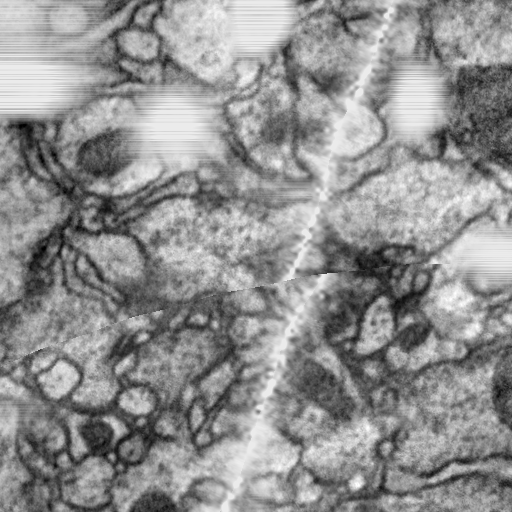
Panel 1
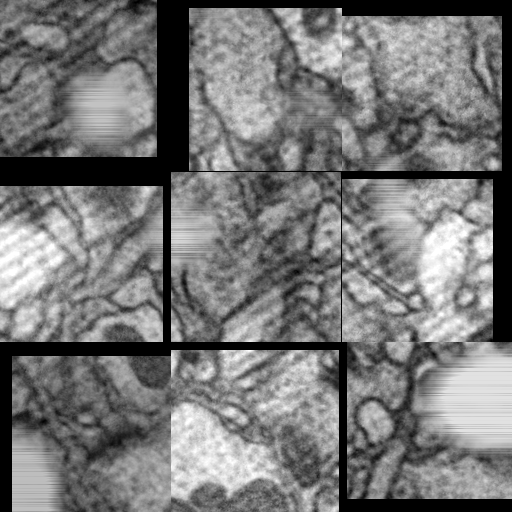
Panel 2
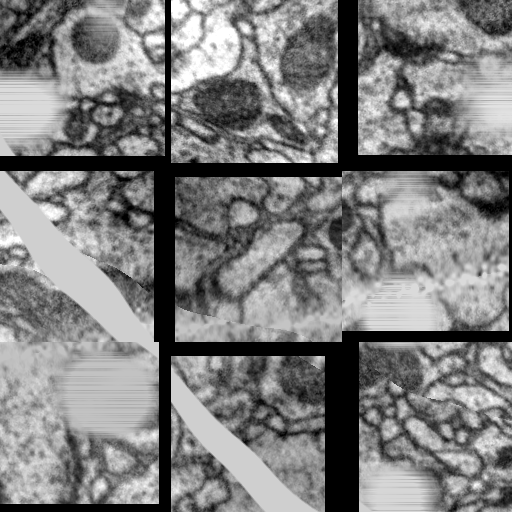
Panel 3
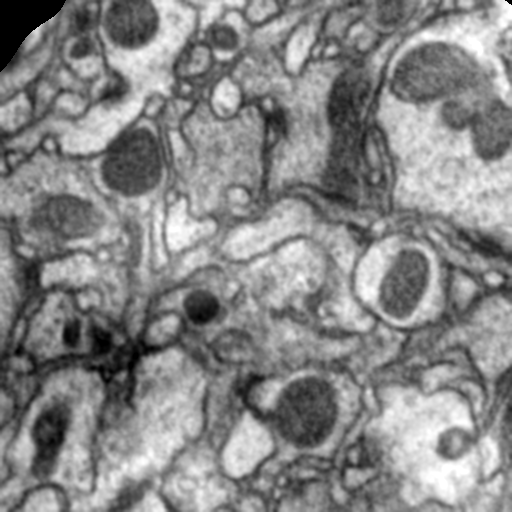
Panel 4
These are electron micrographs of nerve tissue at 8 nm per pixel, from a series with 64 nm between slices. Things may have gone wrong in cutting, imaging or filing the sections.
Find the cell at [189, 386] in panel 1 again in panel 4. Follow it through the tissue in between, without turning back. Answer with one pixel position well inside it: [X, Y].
[144, 29]

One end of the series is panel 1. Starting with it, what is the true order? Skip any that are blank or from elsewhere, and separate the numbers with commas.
1, 2, 4, 3

